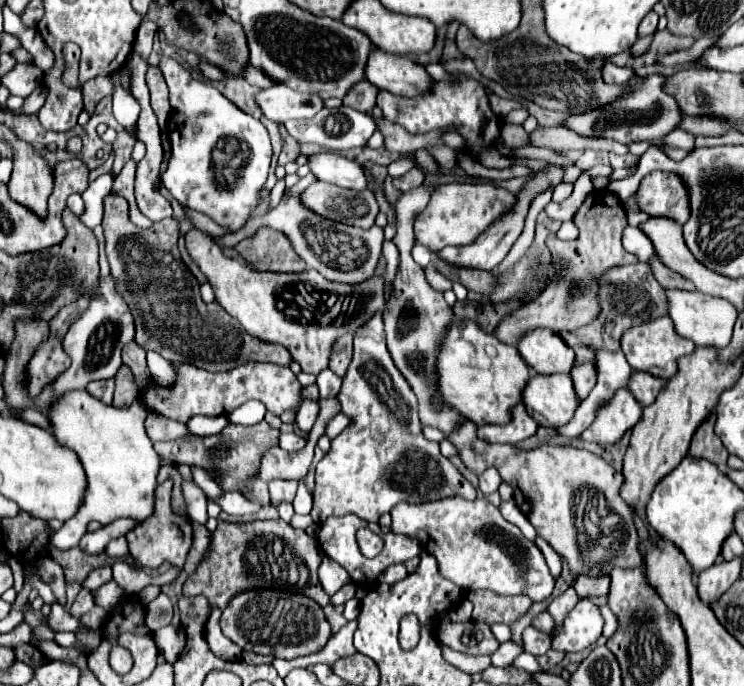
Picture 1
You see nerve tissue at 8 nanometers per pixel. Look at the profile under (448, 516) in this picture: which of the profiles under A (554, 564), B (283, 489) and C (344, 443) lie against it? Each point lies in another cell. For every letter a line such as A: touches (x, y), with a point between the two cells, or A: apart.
A: touches (544, 559)
B: apart
C: touches (434, 500)

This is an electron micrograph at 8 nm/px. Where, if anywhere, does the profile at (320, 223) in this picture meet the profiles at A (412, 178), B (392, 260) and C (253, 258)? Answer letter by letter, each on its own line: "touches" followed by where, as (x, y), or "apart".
A: apart
B: touches (381, 247)
C: touches (290, 243)

